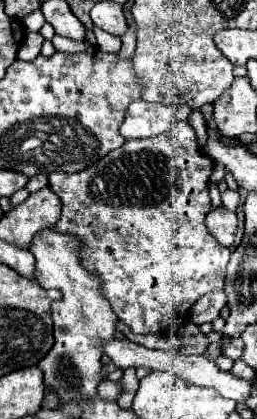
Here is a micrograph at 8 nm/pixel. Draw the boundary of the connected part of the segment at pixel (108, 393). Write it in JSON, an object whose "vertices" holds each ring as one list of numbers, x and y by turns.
{"vertices":[[102,379,98,385,98,397,104,401,118,401,118,397,122,395,122,383,120,381,110,381,110,379]]}

